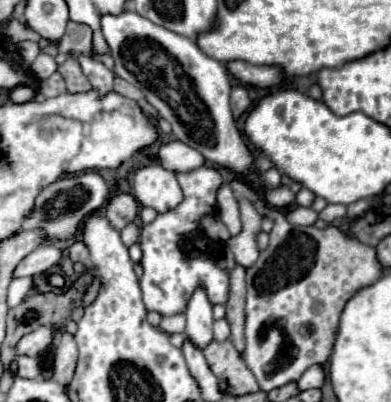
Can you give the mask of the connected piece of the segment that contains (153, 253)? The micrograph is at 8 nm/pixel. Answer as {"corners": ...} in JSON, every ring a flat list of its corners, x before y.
{"corners":[[198,167,192,169,188,173,176,173,176,179,184,191,184,201,178,205,178,211,170,211,170,213,158,214,158,217,150,223,144,225,142,235,140,235,140,247,142,247,142,267,144,273,140,277,140,289,144,295,144,305,148,311,158,311,160,315,174,315,174,313,182,313,186,309,186,301,190,299,192,291,198,285,204,285,208,291,208,299,216,305,216,303,226,303,226,295,228,295,228,273,222,271,214,259,188,259,188,255,184,255,182,251,182,241,192,237,194,233,200,231,200,219,208,213,214,213,216,207,216,191,222,185,222,175,214,169,214,167]]}

